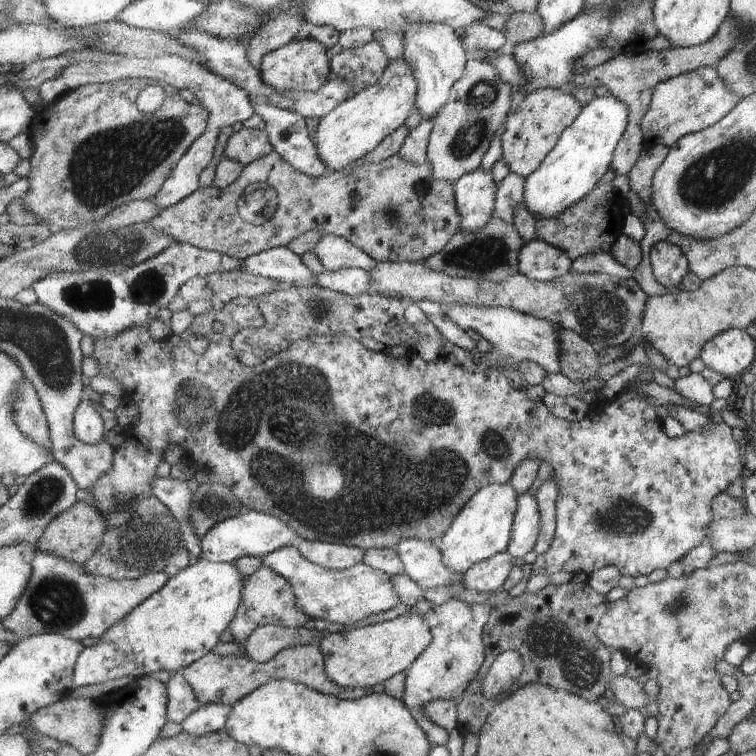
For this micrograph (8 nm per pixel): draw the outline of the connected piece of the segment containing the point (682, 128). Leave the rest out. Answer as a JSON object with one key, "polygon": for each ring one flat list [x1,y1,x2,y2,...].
{"polygon":[[700,67,670,80,660,81,653,90,649,109,641,120,646,146,670,148,683,136,716,124,740,99,726,86,715,67]]}

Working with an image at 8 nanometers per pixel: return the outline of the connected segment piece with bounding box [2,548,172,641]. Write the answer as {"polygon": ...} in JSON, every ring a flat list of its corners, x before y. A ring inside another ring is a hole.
{"polygon":[[38,548,34,562,34,574,19,607,2,622,19,636,19,640,46,633,60,633,74,640,86,638,101,639,112,627,122,622,146,600,160,592,172,578,166,571,150,573,139,579,113,579,96,576,87,571,86,565,63,559,61,556,50,554]]}

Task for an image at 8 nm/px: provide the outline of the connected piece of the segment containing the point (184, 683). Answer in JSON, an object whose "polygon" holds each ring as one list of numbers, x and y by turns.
{"polygon":[[183,672,170,678,168,686,170,693,169,720,183,724,192,713,203,707,203,702]]}

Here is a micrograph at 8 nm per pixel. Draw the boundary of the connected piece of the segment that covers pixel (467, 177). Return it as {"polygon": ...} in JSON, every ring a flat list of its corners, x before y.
{"polygon":[[482,167,465,174,455,184,455,196,463,216,460,232,477,233,489,225,495,216,498,193,499,184,493,172]]}

